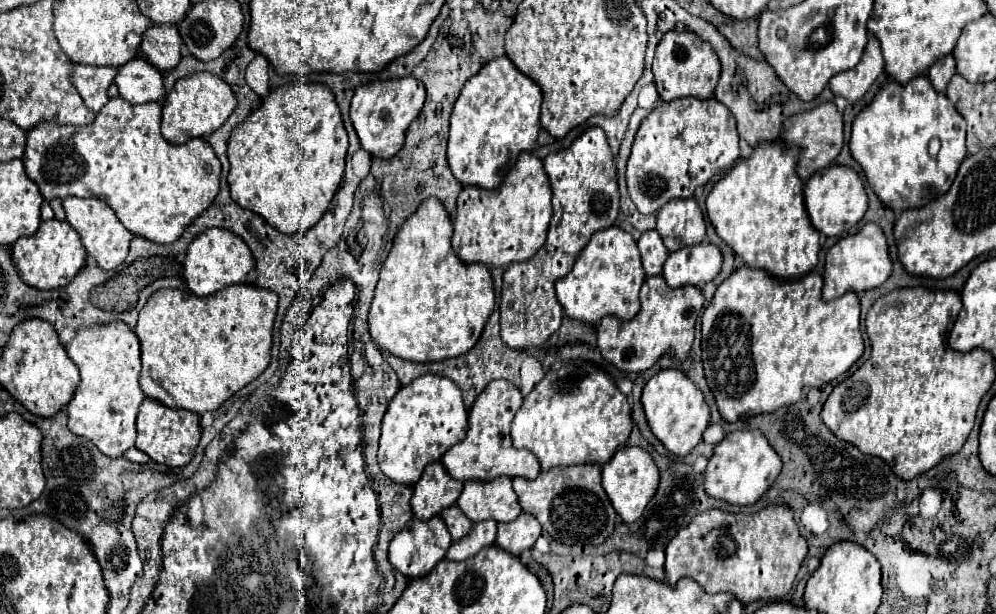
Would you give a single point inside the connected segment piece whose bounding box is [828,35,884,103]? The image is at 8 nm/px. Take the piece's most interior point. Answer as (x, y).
(852, 84)

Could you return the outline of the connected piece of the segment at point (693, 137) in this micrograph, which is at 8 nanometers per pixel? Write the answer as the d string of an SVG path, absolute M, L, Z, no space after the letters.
M682 97L660 103L640 125L628 159L626 185L640 213L658 213L672 199L688 199L718 171L732 169L740 159L736 119L716 99Z

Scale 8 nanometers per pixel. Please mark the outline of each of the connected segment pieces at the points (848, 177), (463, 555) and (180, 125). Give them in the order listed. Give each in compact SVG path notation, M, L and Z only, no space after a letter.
M830 165L808 179L804 187L804 205L816 231L828 237L838 237L858 225L868 209L868 197L864 191L864 183L854 169L844 165Z
M492 519L474 523L472 531L466 537L462 537L462 541L452 543L446 557L450 561L464 561L468 557L474 557L482 547L488 547L494 541L496 541L496 523Z
M194 73L190 77L178 79L174 89L168 93L168 97L162 105L162 135L166 141L170 141L174 145L182 145L196 137L208 137L230 117L230 113L234 109L236 109L236 97L230 93L230 87L222 79L214 77L212 73Z

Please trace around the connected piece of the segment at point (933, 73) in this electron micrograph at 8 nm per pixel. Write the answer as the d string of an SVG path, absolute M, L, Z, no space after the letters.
M946 55L946 57L942 57L940 61L936 61L936 63L930 67L928 79L930 79L930 83L934 85L934 89L938 89L938 93L944 93L944 91L946 91L946 85L948 85L948 81L952 79L954 73L956 73L954 57L952 57L952 55Z

